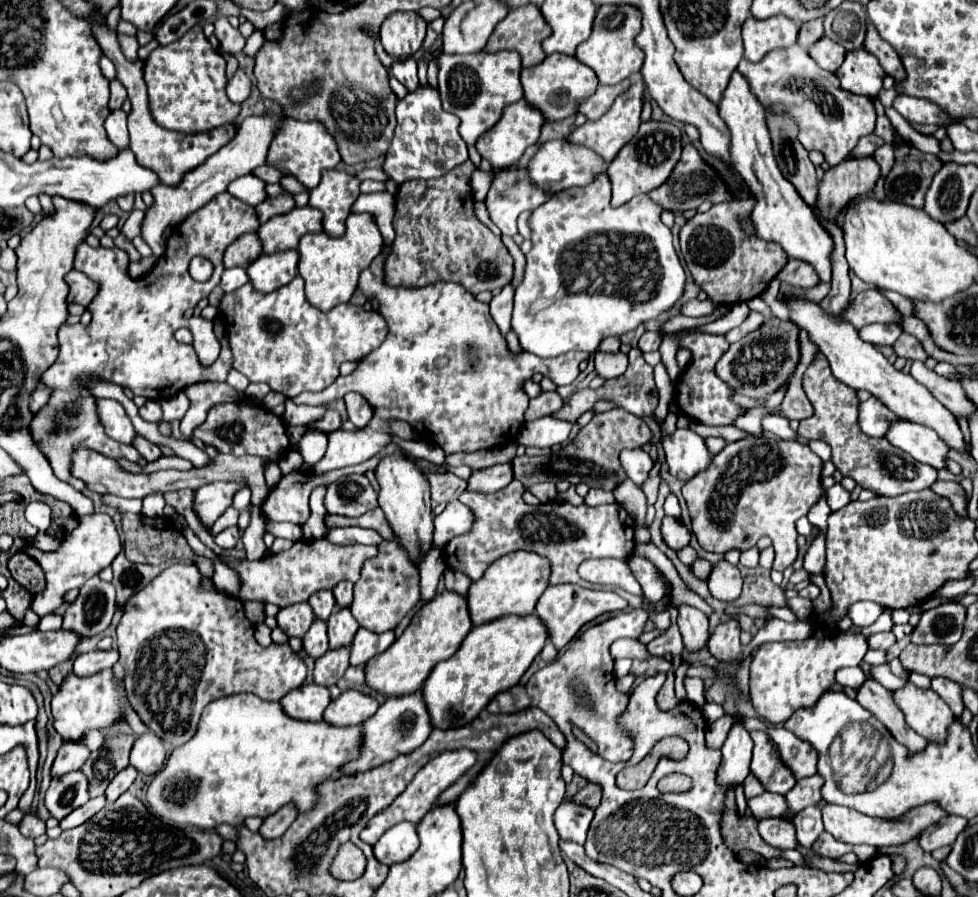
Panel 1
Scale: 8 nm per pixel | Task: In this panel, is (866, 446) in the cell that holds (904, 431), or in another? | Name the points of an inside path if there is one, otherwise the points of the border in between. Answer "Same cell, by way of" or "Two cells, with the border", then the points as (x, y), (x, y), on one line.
Two cells, with the border (885, 436), (894, 447), (905, 451), (920, 463), (935, 467), (937, 471)

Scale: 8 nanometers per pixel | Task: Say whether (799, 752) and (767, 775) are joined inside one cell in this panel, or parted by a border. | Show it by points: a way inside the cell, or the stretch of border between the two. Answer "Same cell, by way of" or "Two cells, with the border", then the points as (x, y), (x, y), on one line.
Two cells, with the border (750, 732), (762, 730), (770, 736), (770, 739), (773, 739), (784, 765), (790, 769), (792, 775), (797, 780)

